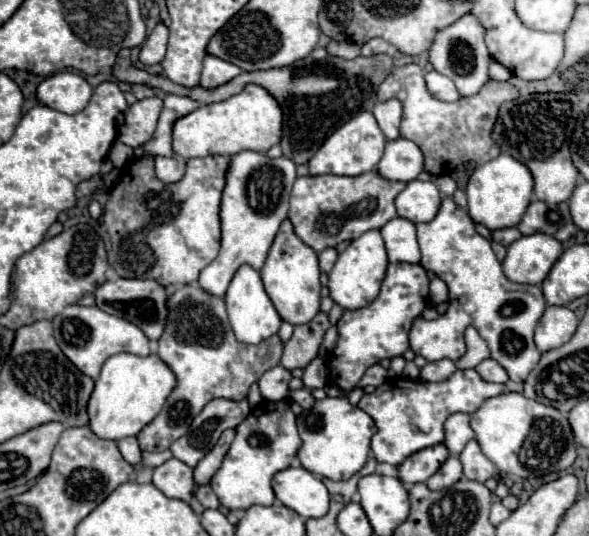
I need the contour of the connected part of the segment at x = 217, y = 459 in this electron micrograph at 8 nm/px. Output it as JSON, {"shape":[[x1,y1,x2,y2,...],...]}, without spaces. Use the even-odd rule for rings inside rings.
{"shape":[[226,430,226,432,220,436,218,444,196,464,196,468,194,468,194,480,196,480,196,484,210,484,212,476,218,472,218,468,220,468,220,464,222,464,224,454,226,454,228,448,230,448,232,438,234,438,234,430]]}

